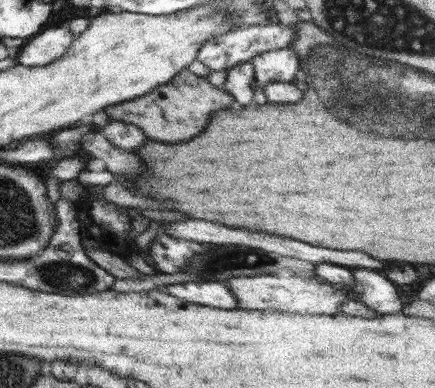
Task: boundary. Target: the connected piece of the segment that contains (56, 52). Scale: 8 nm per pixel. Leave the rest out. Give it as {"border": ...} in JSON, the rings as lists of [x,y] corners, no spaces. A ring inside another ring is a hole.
{"border":[[[68,23],[49,26],[25,41],[18,50],[16,64],[26,67],[44,67],[60,59],[66,54],[70,44],[74,41],[74,34]]]}

